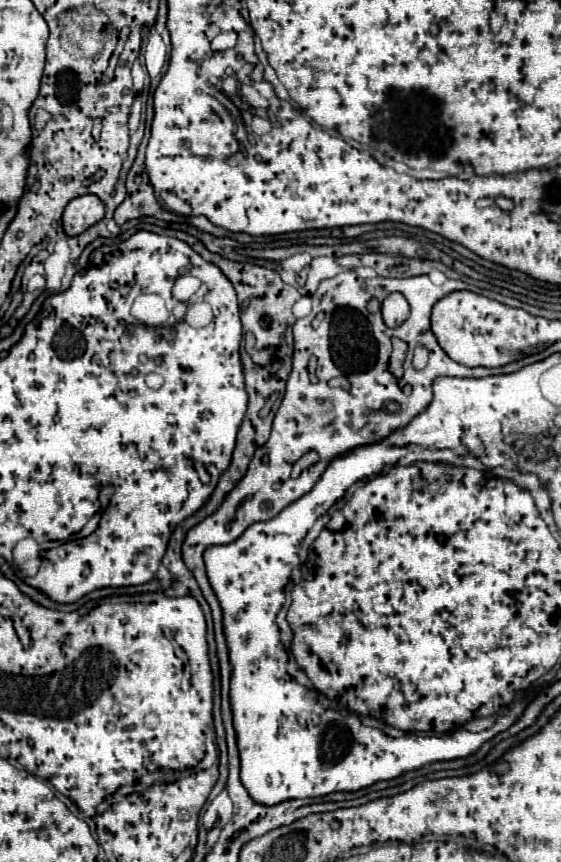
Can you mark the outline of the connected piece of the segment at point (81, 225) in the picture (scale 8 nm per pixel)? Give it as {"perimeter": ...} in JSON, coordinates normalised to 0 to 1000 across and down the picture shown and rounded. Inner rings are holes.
{"perimeter":[[[150,225],[121,234],[111,251],[111,262],[118,274],[139,274],[182,253],[185,253],[182,232],[171,225]]]}

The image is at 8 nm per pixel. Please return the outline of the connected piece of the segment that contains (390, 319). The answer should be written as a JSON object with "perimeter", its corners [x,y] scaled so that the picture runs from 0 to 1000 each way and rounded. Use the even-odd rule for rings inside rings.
{"perimeter":[[[713,339],[695,341],[681,350],[681,369],[684,369],[684,376],[692,381],[709,381],[713,376],[720,376],[727,364],[731,364],[731,355],[727,355],[724,346]]]}

